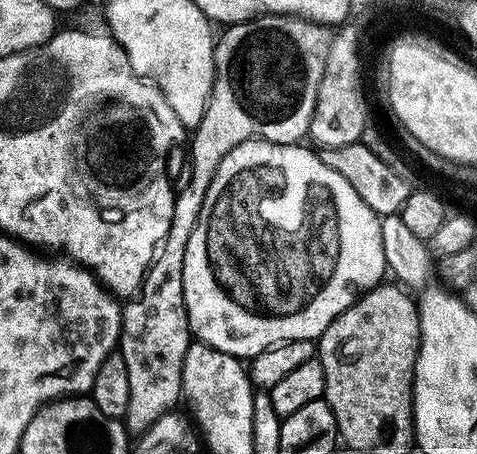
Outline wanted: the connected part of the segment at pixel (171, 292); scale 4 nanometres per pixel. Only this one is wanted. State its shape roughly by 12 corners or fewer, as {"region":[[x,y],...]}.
{"region":[[224,29],[191,178],[121,313],[140,434],[183,396],[183,254],[219,162],[309,136],[330,29]]}

